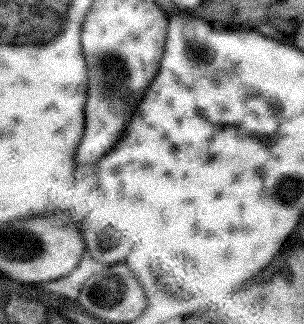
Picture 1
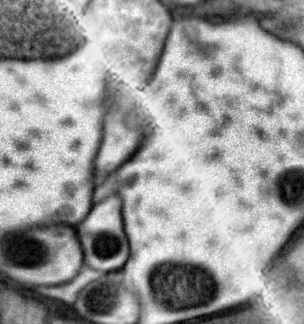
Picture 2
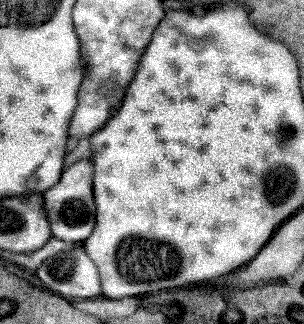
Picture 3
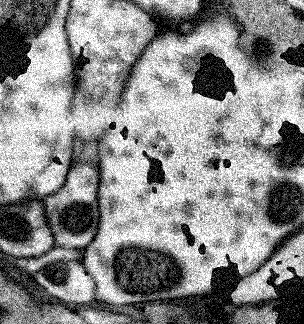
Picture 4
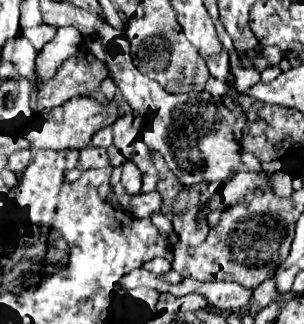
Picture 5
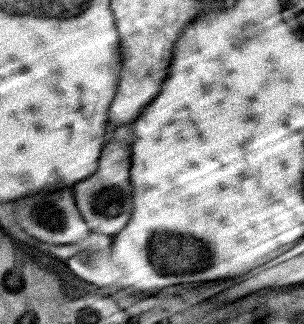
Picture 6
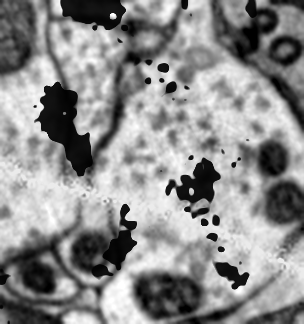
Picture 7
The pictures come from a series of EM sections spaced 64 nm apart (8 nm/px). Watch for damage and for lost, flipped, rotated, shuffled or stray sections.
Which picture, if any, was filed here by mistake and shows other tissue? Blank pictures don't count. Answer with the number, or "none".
5

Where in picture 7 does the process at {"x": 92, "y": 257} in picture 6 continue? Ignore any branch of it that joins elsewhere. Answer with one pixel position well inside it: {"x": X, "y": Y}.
{"x": 88, "y": 323}

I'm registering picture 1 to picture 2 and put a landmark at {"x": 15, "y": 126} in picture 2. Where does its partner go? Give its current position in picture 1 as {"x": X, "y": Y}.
{"x": 0, "y": 114}

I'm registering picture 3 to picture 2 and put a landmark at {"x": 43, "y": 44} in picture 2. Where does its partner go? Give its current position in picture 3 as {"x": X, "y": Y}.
{"x": 18, "y": 11}

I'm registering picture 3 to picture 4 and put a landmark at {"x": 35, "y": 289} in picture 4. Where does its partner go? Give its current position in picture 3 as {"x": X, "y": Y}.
{"x": 36, "y": 284}

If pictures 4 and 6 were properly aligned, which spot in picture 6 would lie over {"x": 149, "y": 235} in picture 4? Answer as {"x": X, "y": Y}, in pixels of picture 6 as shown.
{"x": 180, "y": 218}

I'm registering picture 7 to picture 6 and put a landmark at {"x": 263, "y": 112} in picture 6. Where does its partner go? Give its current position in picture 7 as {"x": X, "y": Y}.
{"x": 216, "y": 137}

